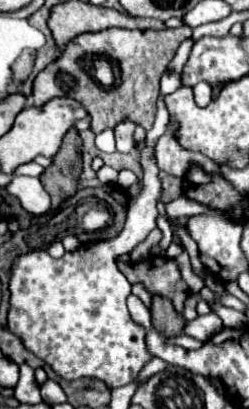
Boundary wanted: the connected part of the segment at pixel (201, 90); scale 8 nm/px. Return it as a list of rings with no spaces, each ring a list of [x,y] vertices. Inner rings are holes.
[[[199,82],[195,88],[193,88],[193,96],[195,96],[195,104],[199,108],[205,108],[209,102],[211,102],[211,86],[207,82]]]

